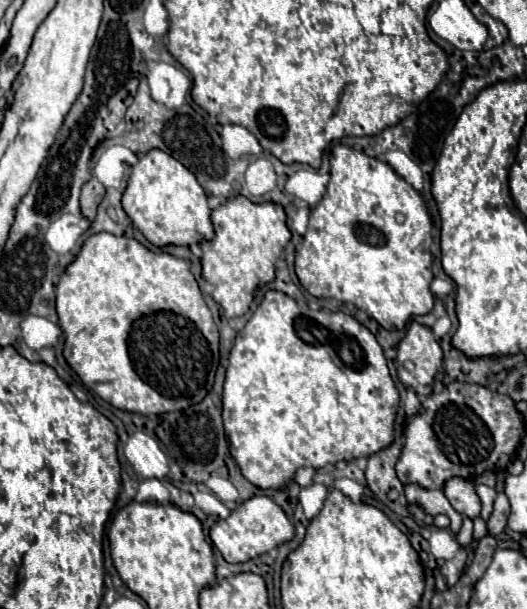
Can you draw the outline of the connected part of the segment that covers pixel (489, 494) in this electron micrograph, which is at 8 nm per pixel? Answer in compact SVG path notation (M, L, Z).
M474 485L476 489L476 495L480 497L480 503L482 503L482 513L480 517L482 519L488 519L490 513L492 513L492 505L494 505L494 499L496 499L496 491L488 485Z

